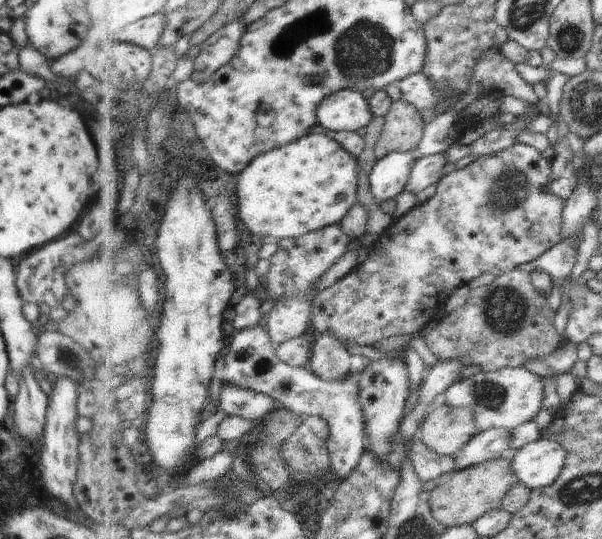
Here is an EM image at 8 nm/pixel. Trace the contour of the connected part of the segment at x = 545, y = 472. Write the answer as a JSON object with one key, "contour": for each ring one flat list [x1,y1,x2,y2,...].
{"contour":[[544,436,512,453,514,472,532,489,548,487,561,475,567,462,567,452,559,441]]}

